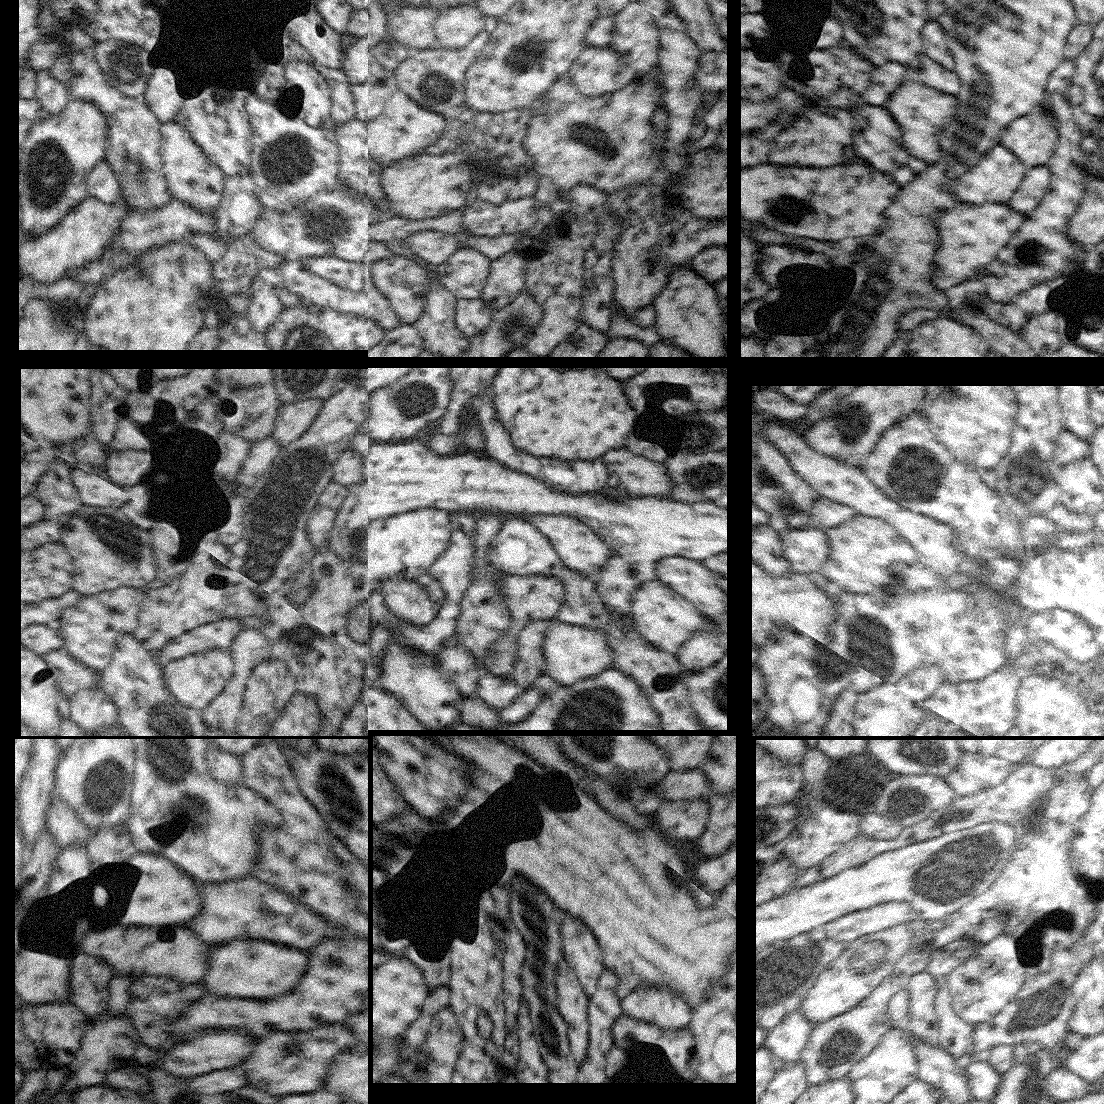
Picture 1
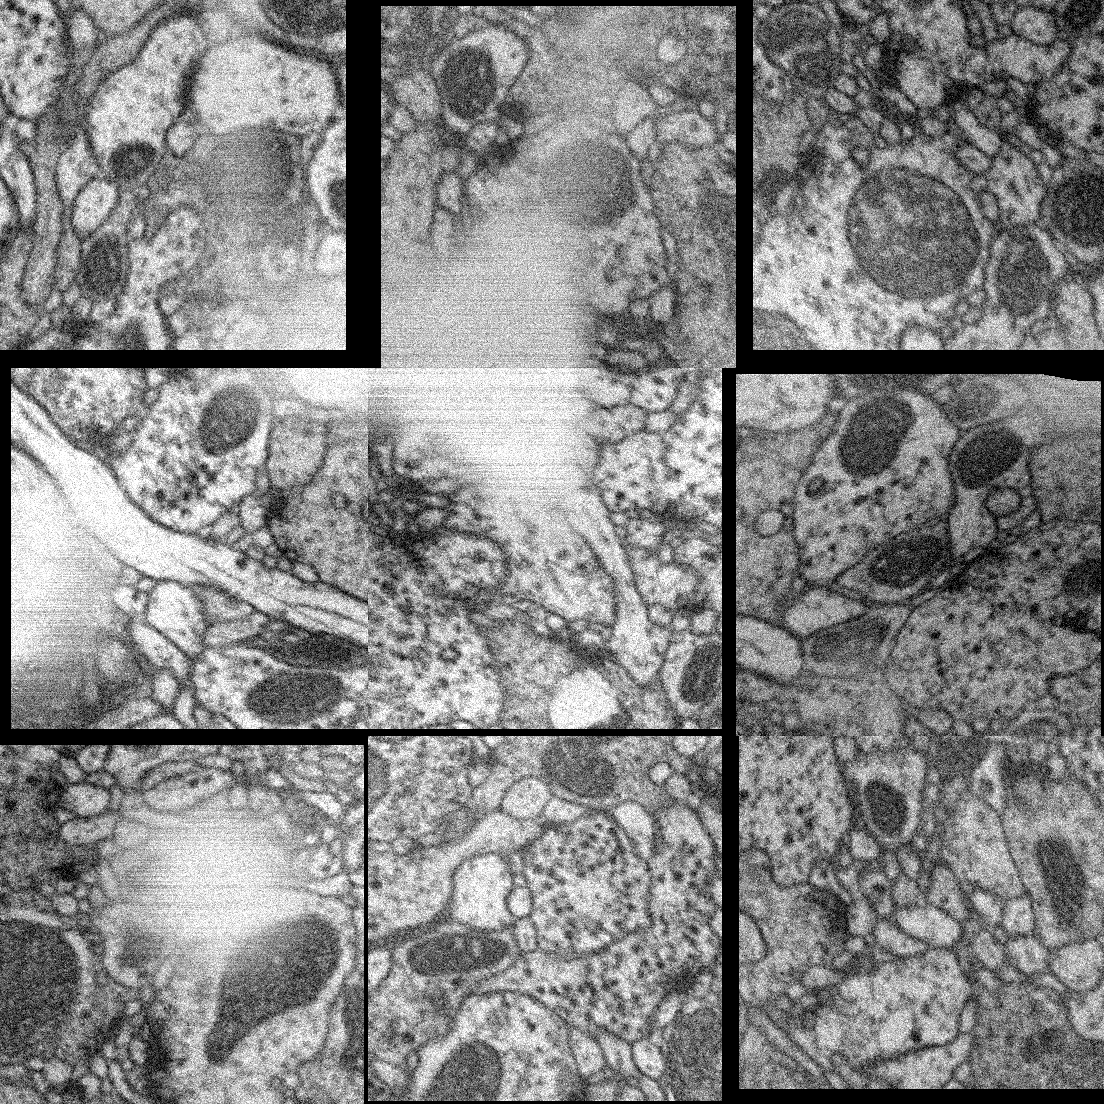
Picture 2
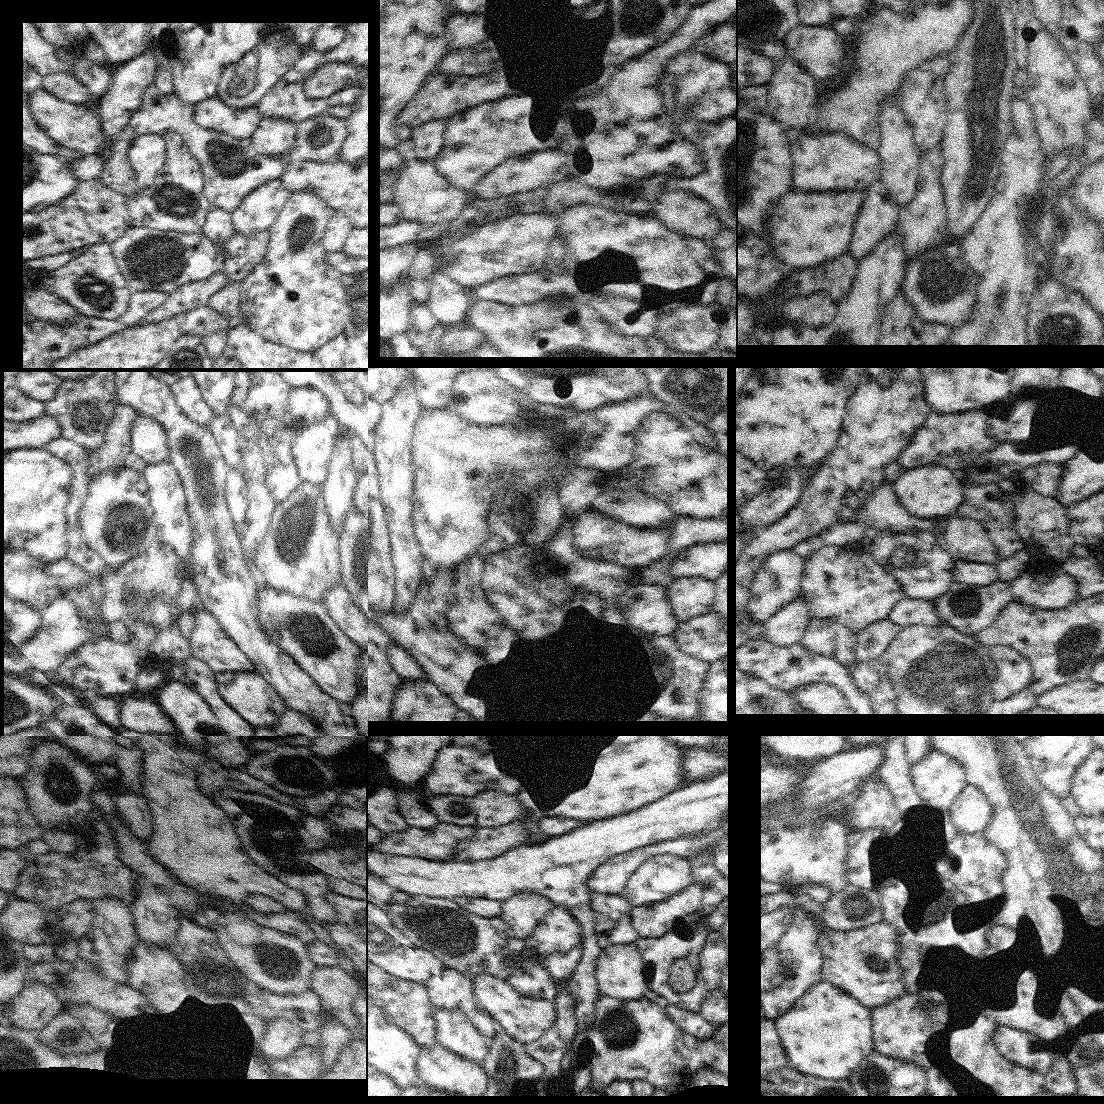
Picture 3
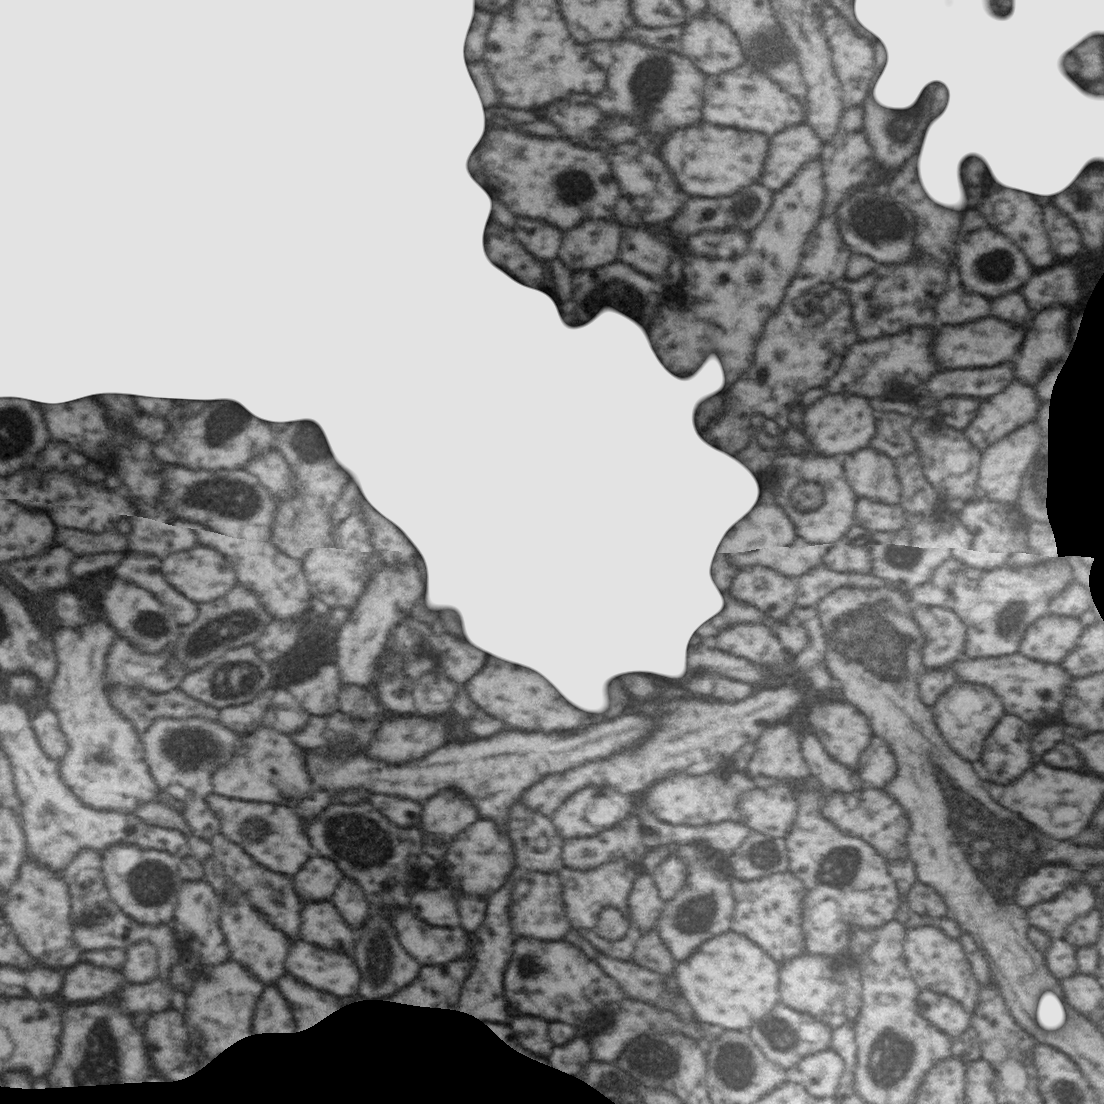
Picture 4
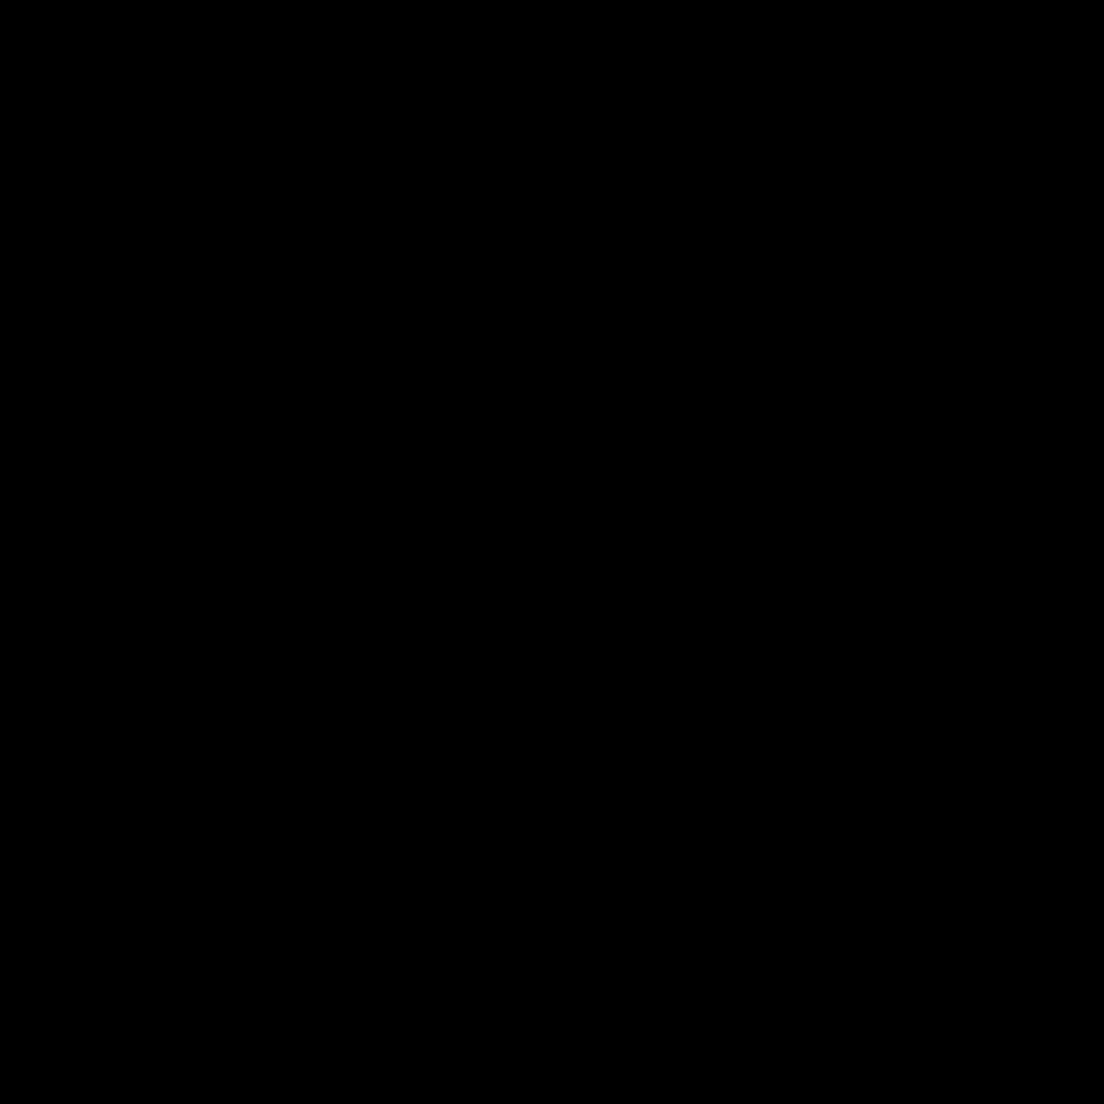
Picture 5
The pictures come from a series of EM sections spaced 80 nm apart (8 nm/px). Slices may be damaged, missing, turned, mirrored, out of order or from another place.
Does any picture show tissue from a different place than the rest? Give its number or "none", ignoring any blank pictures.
2

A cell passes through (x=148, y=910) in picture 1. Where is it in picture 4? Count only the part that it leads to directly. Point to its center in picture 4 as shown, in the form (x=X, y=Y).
(x=989, y=342)

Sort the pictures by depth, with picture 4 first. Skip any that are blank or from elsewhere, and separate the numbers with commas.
4, 3, 1

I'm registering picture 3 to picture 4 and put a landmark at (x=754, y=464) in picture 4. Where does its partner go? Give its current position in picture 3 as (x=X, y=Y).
(x=850, y=534)

